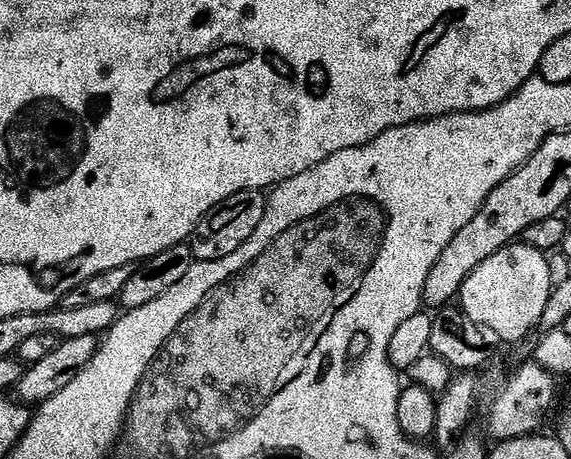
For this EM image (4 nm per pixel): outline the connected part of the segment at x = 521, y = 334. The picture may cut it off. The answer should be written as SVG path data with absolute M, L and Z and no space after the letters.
M513 243L502 251L495 252L478 267L478 270L474 271L473 275L470 275L460 290L458 303L461 312L464 312L472 322L494 331L499 335L501 342L514 343L526 338L532 329L539 328L553 288L554 282L550 275L547 254L523 243Z

